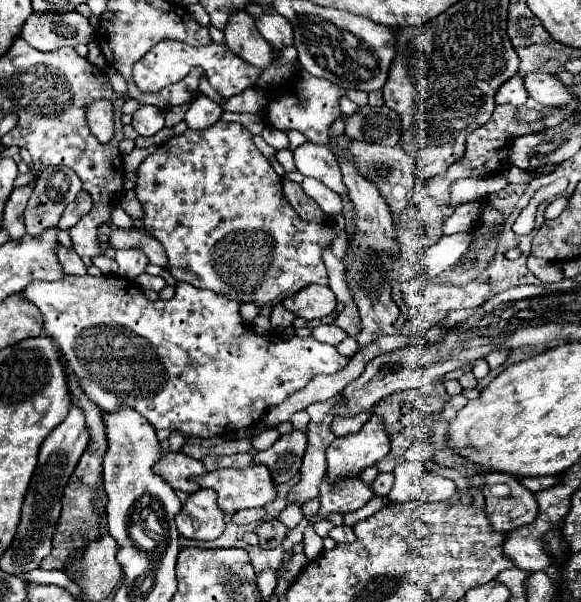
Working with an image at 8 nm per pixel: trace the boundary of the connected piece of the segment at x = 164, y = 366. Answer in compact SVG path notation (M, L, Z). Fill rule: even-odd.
M68 275L64 281L32 281L24 291L24 297L28 301L32 301L44 315L44 333L48 337L54 339L54 343L60 347L60 351L64 353L68 365L74 369L74 375L80 383L80 387L84 389L84 393L88 393L88 397L102 409L102 411L112 411L116 409L116 405L128 405L132 407L134 411L138 411L142 417L146 417L154 429L172 429L172 431L182 431L186 435L196 435L196 437L214 437L214 435L224 435L224 433L230 433L230 431L238 431L238 429L246 429L250 427L252 423L256 423L264 411L268 407L274 407L278 403L282 403L290 393L306 387L306 383L316 375L316 373L336 373L340 369L344 369L348 365L348 357L342 357L334 345L328 345L328 343L320 343L316 341L314 337L292 337L292 339L286 339L282 341L280 337L256 337L256 333L252 333L252 329L248 329L244 323L242 323L242 317L240 317L240 311L238 311L238 303L224 297L224 295L218 295L218 293L212 293L212 291L202 291L202 289L196 289L188 283L178 283L176 285L176 295L168 301L150 301L148 297L144 297L144 293L132 285L132 281L124 279L124 277L118 277L118 275L100 275L100 277L90 277L90 275L84 275L84 277L72 277Z

